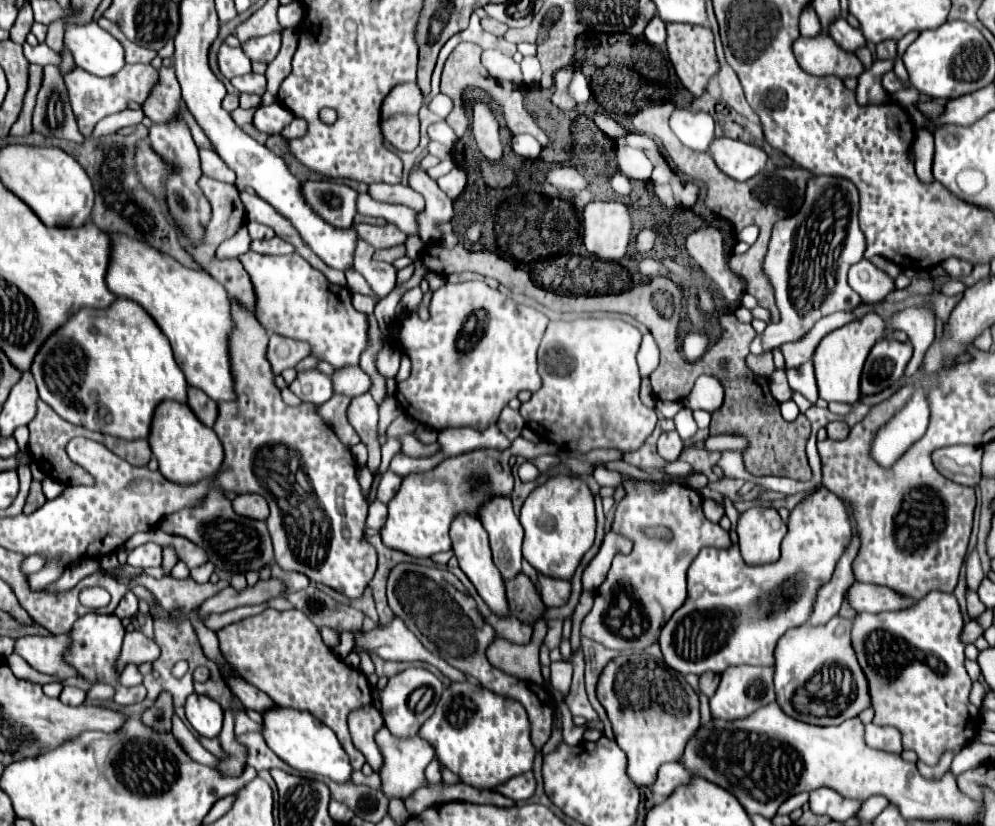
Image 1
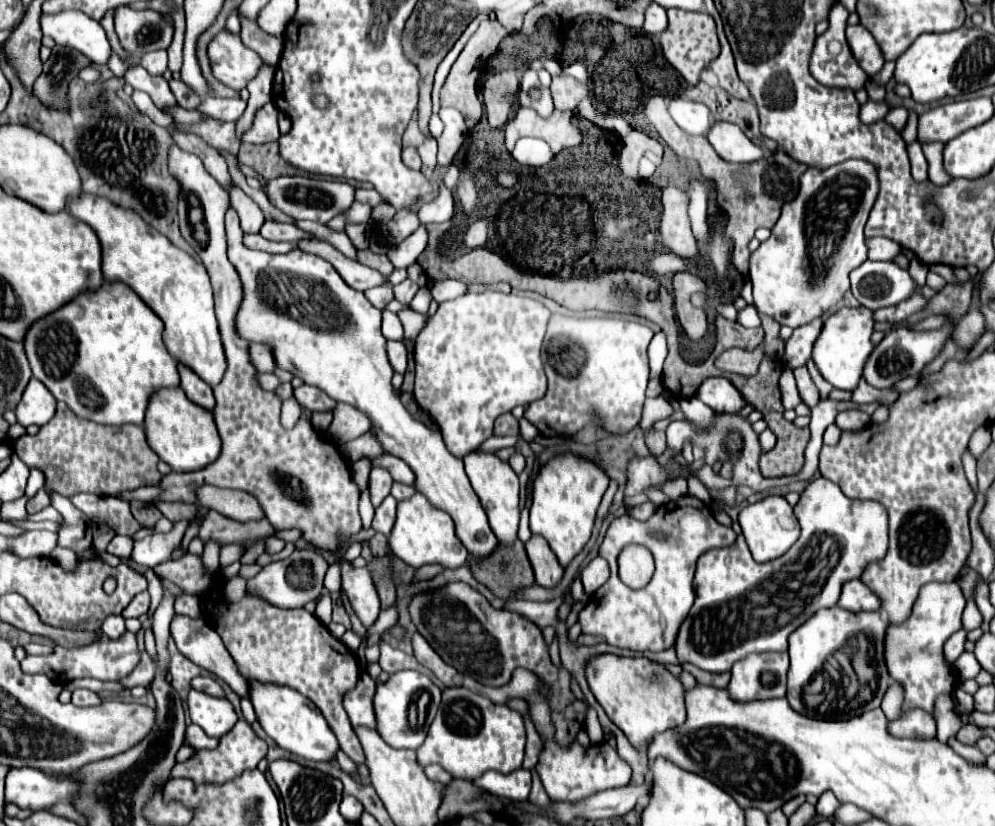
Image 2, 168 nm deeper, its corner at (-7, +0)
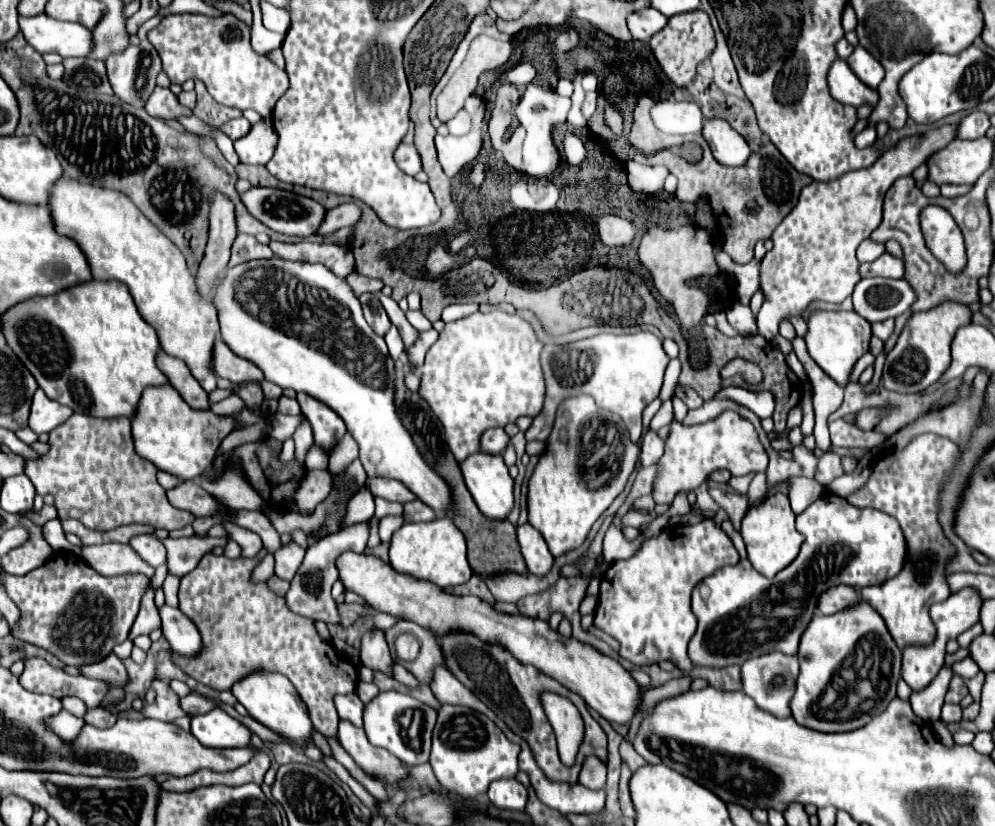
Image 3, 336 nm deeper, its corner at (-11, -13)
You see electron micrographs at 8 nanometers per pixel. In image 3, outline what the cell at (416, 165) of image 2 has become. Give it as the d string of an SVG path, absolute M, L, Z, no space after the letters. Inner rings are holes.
M400 143L396 153L394 153L394 159L398 163L398 167L406 173L406 175L416 175L422 171L422 163L420 163L420 155L416 151L414 145L406 145L406 143Z

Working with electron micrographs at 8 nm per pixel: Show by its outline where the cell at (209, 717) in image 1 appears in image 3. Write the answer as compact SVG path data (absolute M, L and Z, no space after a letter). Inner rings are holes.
M212 709L206 715L192 717L192 735L204 747L226 749L226 747L248 747L252 733L222 709Z

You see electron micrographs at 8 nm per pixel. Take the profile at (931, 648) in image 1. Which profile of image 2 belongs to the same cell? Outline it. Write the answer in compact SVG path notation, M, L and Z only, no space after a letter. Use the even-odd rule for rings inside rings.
M930 582L922 586L920 596L912 608L912 614L908 620L900 624L890 624L886 628L884 638L884 660L888 674L894 682L898 682L904 688L904 704L902 714L908 710L924 710L932 718L936 716L936 698L946 694L950 696L958 680L952 672L950 662L944 656L944 642L962 628L962 610L966 606L966 598L962 594L962 588L956 582L940 584Z

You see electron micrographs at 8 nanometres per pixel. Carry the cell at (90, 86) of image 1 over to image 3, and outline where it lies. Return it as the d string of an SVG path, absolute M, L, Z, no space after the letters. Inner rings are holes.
M156 87L156 91L152 93L152 99L148 99L146 103L146 111L152 117L160 117L160 119L176 119L180 115L192 115L192 111L180 105L176 95L164 87Z

